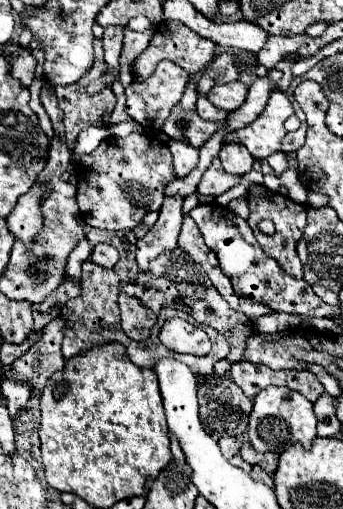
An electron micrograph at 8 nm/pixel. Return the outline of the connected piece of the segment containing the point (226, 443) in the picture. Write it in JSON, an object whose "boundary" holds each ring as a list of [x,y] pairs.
{"boundary":[[[222,437],[220,441],[218,441],[218,445],[220,445],[220,449],[222,449],[222,455],[232,463],[232,465],[236,465],[236,467],[240,467],[240,469],[244,469],[244,471],[250,471],[252,467],[240,457],[240,441],[238,439],[234,439],[234,437]]]}

